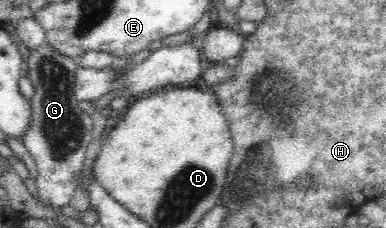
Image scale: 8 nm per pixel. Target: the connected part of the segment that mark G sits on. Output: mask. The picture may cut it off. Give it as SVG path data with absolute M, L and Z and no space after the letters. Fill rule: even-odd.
M47 42L32 49L26 60L26 77L33 84L34 94L30 97L31 123L22 142L35 159L38 167L36 186L43 205L51 203L57 207L69 205L75 187L75 175L81 171L87 145L93 140L93 120L79 107L75 90L77 60L55 52Z

